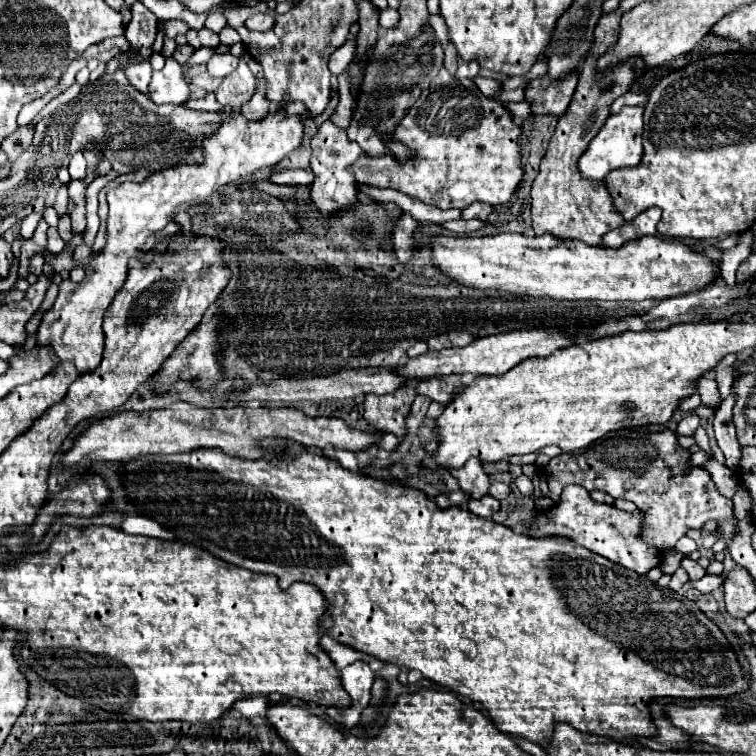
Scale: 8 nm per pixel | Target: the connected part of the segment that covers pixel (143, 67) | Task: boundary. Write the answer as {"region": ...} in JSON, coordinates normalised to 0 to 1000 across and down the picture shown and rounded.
{"region":[[[172,78],[169,89],[167,89],[167,102],[172,104],[175,115],[183,115],[183,120],[193,123],[201,102],[201,89],[198,89],[198,81]]]}

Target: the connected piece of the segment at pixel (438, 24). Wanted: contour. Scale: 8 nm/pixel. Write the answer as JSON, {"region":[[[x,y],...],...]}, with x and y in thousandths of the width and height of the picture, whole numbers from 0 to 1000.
{"region":[[[569,20],[569,33],[571,33],[577,49],[579,49],[585,57],[593,54],[593,52],[590,52],[590,30],[587,30],[585,20]]]}

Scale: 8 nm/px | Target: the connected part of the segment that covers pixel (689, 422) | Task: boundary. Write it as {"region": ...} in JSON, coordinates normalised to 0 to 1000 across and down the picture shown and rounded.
{"region":[[[914,545],[913,549],[907,549],[899,560],[897,560],[897,573],[899,575],[918,575],[921,565],[925,565],[925,552],[919,545]]]}

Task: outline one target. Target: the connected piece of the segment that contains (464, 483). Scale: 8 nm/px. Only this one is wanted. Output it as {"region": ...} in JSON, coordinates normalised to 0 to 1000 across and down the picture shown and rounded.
{"region":[[[619,607],[611,620],[595,623],[606,636],[614,652],[619,652],[624,660],[635,660],[646,652],[648,634],[638,620],[638,612],[632,607]]]}

